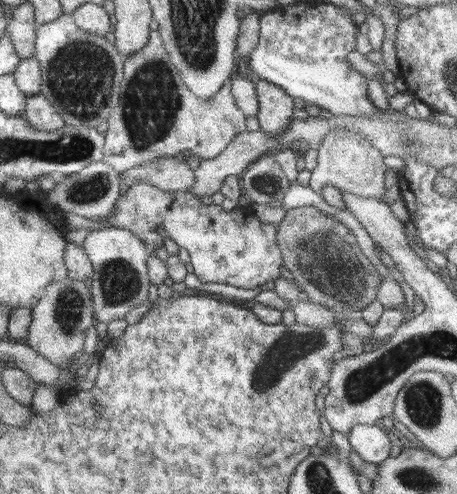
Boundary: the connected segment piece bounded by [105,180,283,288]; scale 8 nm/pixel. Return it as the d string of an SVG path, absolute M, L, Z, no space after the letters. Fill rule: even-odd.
M136 181L128 190L118 197L113 212L105 220L109 226L124 228L132 232L146 245L151 256L155 256L155 249L164 246L166 238L172 239L180 248L188 251L194 274L205 282L218 282L238 288L254 288L276 280L280 276L283 260L280 247L277 243L277 224L262 223L258 217L250 212L244 212L238 206L226 212L221 205L206 205L192 193L176 191L169 193L157 189L150 183Z

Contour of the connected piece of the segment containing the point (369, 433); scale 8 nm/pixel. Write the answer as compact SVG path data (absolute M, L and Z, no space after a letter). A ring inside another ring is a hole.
M357 425L348 432L347 438L360 459L378 465L389 458L393 446L387 433L376 426Z

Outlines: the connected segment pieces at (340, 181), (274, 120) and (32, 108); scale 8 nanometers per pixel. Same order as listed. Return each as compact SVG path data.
M343 127L331 128L317 150L317 165L311 171L309 187L321 194L325 186L332 185L356 196L377 198L383 202L387 196L385 172L389 169L383 158L382 153L361 132L351 132Z
M259 79L255 85L259 111L260 130L270 136L278 136L287 129L293 118L293 99L280 86Z
M40 94L28 96L23 116L36 130L58 130L65 125L56 109Z

